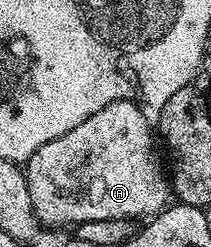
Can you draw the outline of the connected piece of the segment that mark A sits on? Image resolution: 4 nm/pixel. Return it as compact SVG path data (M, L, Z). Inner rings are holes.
M113 102L100 108L96 116L88 116L84 124L76 124L72 132L64 132L64 136L48 140L44 148L36 148L36 152L24 164L24 173L28 180L28 196L32 198L34 215L43 227L74 228L79 222L113 218L145 219L157 214L167 205L170 182L167 173L166 176L164 174L154 144L155 135L152 133L151 119L149 122L145 113L147 114L147 111L139 103Z

